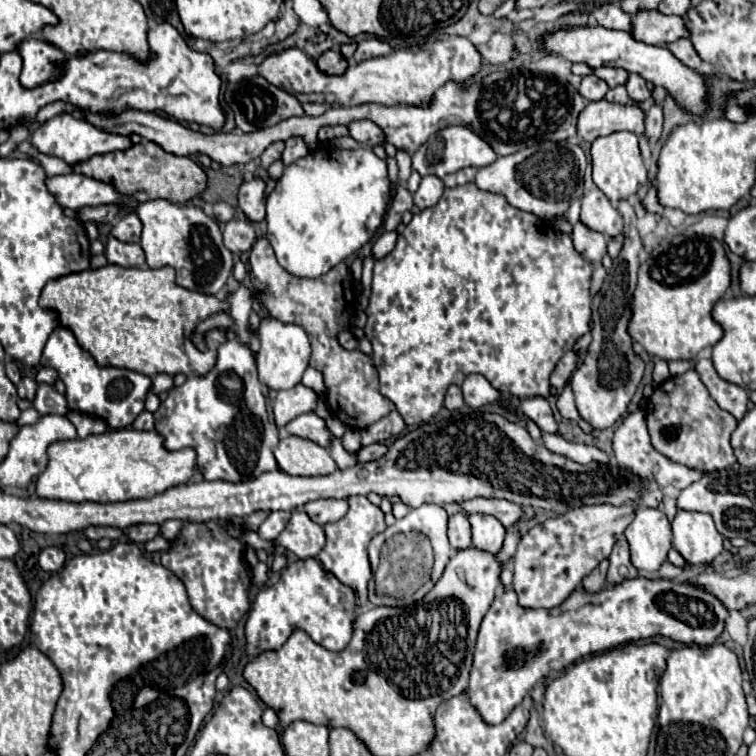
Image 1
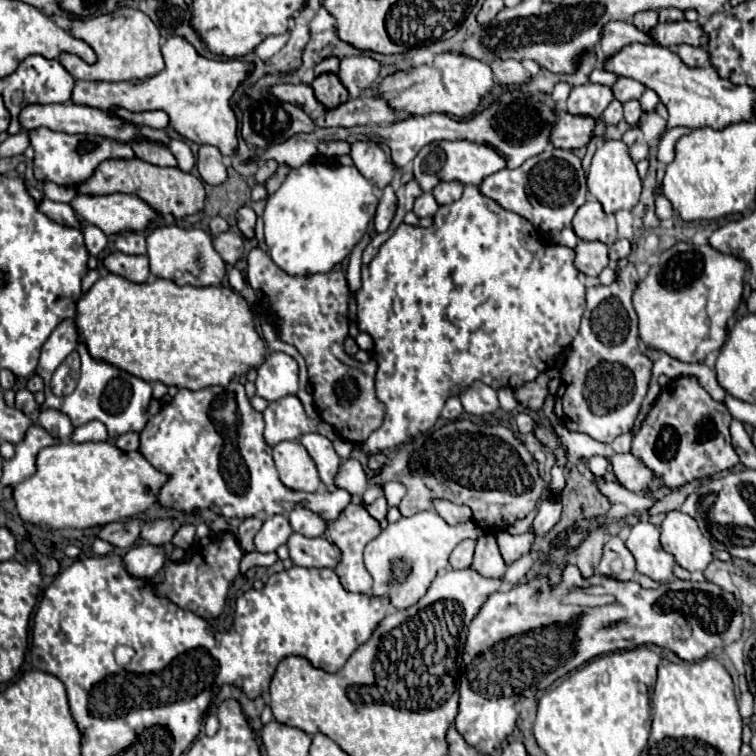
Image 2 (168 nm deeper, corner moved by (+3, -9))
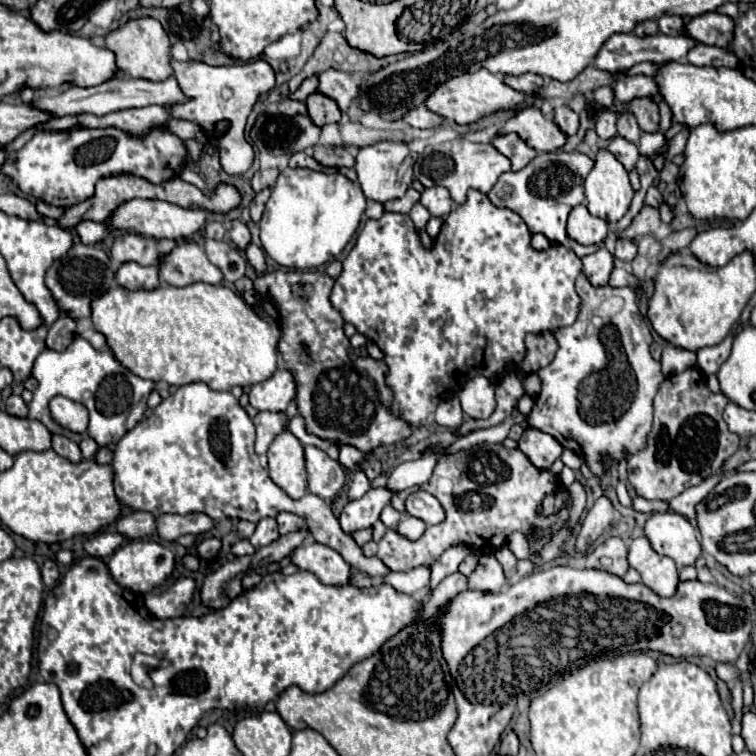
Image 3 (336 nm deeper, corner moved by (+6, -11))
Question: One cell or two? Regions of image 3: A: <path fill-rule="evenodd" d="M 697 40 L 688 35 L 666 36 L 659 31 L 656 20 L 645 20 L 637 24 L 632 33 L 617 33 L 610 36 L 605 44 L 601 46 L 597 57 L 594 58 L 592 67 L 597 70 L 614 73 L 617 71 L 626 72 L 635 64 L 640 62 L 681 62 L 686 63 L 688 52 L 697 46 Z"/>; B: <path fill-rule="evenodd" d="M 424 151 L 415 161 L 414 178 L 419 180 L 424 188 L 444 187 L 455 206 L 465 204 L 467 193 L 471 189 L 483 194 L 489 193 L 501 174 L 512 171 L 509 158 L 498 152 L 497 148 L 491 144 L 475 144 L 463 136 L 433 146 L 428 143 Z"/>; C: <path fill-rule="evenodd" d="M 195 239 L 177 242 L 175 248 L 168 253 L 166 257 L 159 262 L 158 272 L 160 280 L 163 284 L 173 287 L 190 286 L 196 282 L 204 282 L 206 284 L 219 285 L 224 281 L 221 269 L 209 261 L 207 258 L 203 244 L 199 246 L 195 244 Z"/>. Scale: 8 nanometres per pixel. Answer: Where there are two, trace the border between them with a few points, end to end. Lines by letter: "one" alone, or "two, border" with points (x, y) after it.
A: two, border (632, 33), (637, 36), (660, 33)
B: one
C: one

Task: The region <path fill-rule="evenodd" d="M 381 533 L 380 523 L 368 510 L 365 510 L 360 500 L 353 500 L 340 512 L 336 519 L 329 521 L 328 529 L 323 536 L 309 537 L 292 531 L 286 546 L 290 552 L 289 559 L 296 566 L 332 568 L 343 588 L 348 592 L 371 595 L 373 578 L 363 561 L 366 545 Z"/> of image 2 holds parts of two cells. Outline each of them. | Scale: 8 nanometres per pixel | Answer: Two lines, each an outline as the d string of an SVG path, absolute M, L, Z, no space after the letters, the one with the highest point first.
M353 500L340 512L336 519L329 521L328 529L323 537L328 542L334 544L341 552L341 558L333 570L340 579L343 588L348 592L371 595L373 588L373 578L363 561L363 553L366 545L377 538L381 533L380 523L368 510L365 510L360 500Z
M292 531L286 546L296 566L333 569L341 558L340 549L323 536L309 537Z

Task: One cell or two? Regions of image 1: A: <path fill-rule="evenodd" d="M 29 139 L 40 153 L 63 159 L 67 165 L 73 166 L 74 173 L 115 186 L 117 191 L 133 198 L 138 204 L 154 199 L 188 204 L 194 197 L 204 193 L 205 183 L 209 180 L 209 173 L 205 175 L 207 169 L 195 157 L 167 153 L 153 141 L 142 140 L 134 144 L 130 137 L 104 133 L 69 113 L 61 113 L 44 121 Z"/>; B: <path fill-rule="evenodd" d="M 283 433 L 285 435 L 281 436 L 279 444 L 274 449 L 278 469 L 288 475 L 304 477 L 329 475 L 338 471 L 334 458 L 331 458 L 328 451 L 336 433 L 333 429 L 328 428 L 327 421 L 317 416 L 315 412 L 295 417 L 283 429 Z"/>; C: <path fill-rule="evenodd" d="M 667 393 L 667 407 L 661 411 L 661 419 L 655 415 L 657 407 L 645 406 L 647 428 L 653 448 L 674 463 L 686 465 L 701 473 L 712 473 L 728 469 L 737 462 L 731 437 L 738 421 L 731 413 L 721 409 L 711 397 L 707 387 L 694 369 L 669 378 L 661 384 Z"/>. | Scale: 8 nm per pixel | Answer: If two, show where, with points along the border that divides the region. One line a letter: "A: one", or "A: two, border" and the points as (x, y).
A: two, border (133, 143), (129, 148), (94, 154), (73, 166)
B: two, border (285, 435), (290, 433), (302, 438), (309, 438), (327, 449)
C: one

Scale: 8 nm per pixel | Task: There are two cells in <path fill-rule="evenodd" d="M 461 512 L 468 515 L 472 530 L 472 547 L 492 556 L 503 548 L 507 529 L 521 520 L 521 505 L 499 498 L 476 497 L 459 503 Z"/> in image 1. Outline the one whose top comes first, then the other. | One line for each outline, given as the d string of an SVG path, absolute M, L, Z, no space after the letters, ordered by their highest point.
M476 497L462 501L459 503L461 512L466 513L468 516L482 513L497 518L506 529L511 529L519 520L521 520L522 509L521 505L513 503L513 501L506 501L499 498L483 498Z
M477 513L468 516L472 530L472 547L492 556L498 556L503 548L507 529L497 518Z

